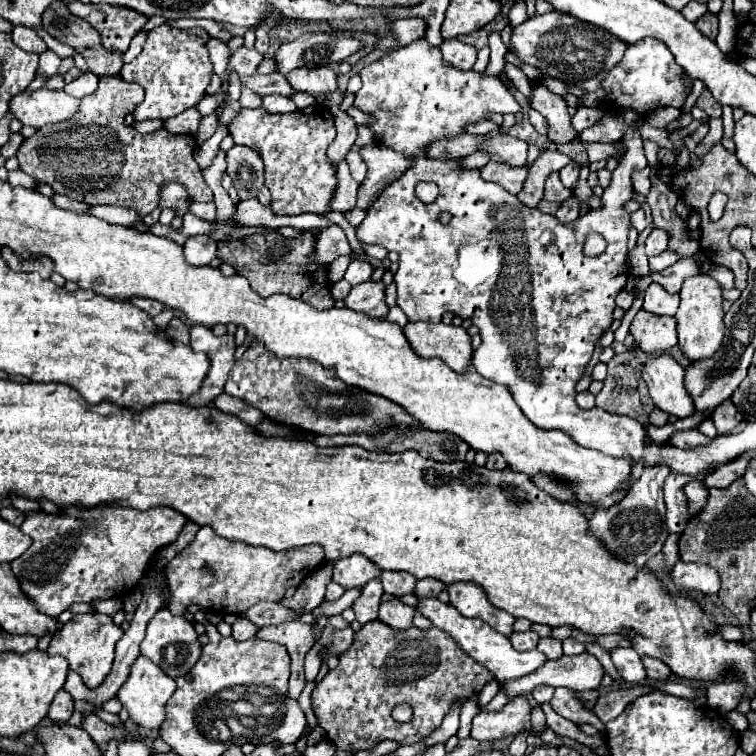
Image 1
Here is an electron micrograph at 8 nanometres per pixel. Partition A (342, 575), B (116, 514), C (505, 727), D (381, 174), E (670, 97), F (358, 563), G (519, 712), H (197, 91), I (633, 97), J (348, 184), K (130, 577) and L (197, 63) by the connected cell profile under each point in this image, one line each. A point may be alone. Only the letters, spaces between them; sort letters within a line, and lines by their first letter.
A F
B K
C G
D
E I
H L
J

